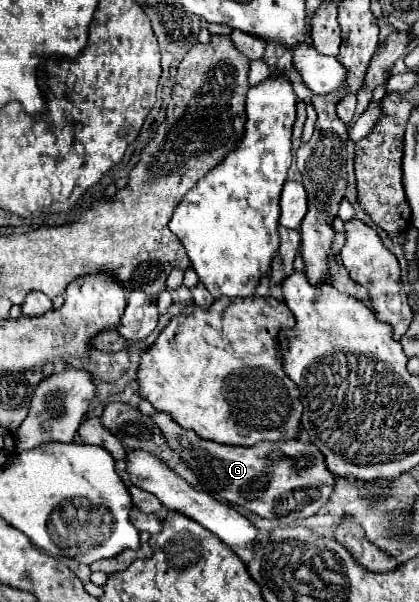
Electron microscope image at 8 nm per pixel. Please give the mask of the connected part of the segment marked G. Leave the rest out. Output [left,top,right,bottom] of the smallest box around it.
[138,400,336,518]

